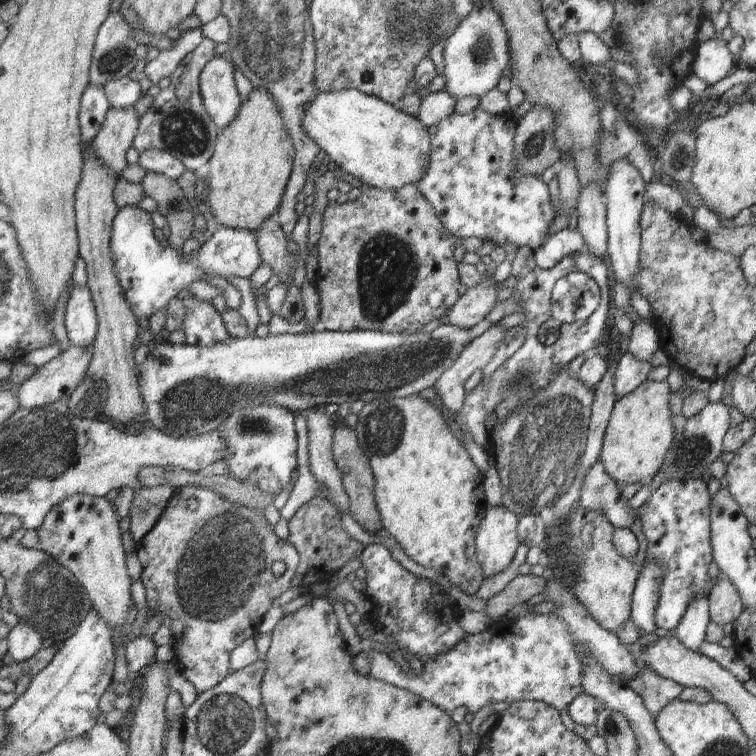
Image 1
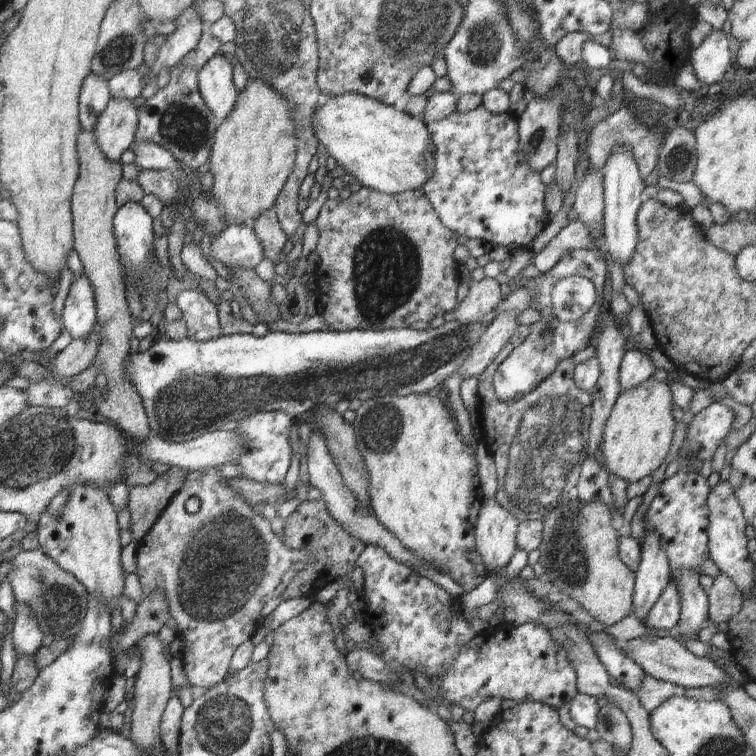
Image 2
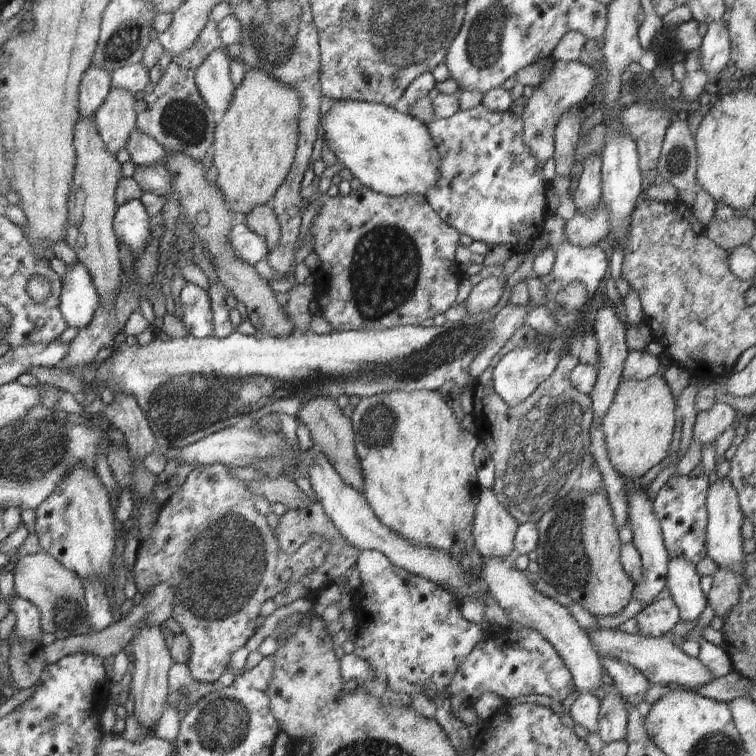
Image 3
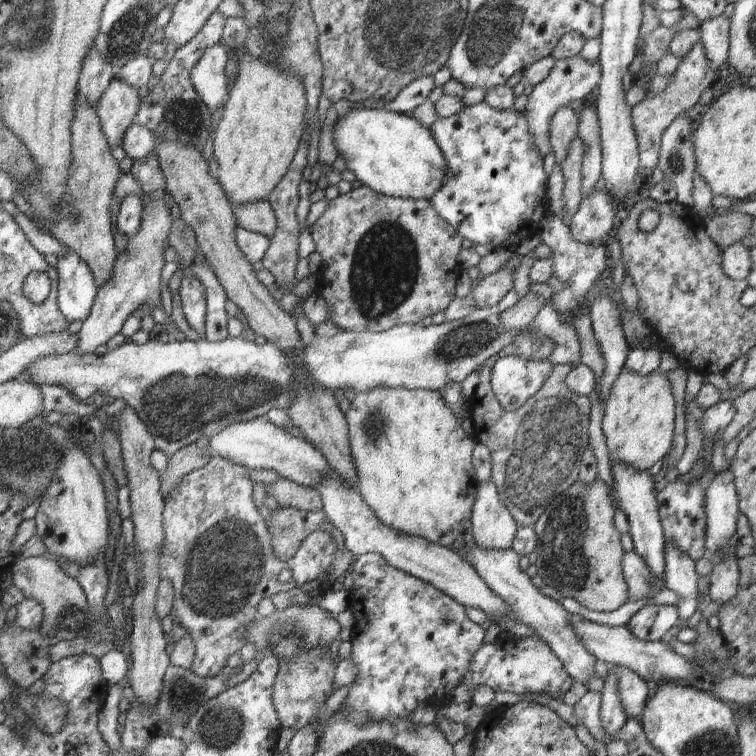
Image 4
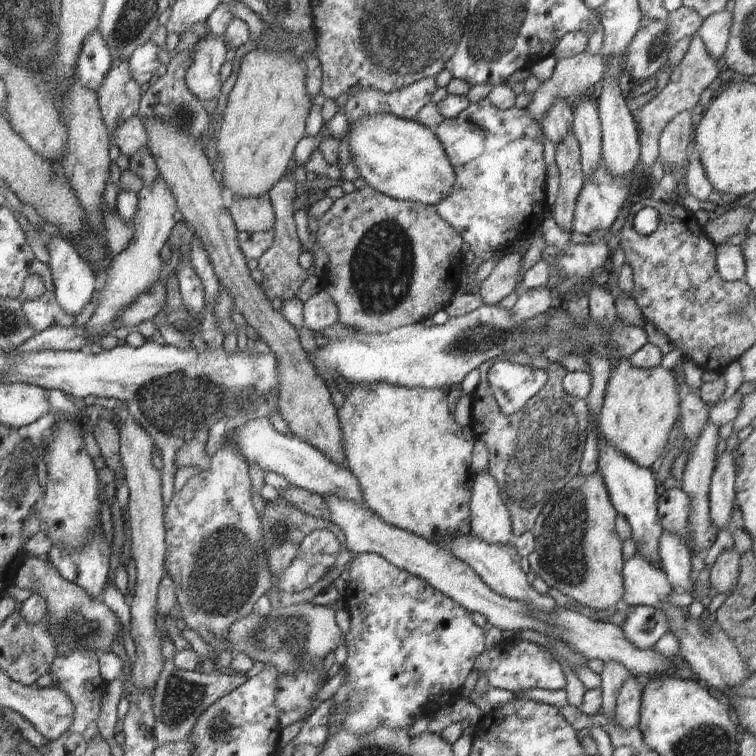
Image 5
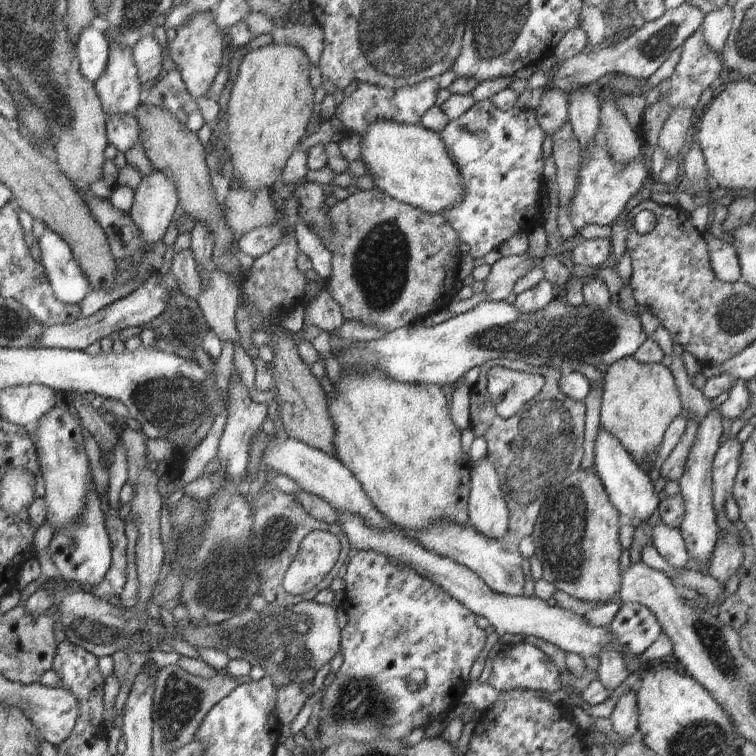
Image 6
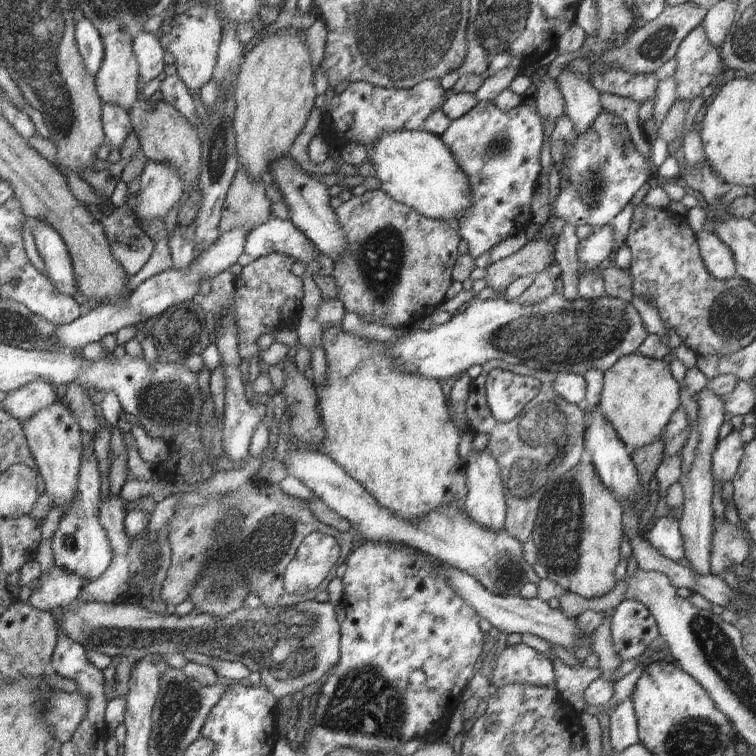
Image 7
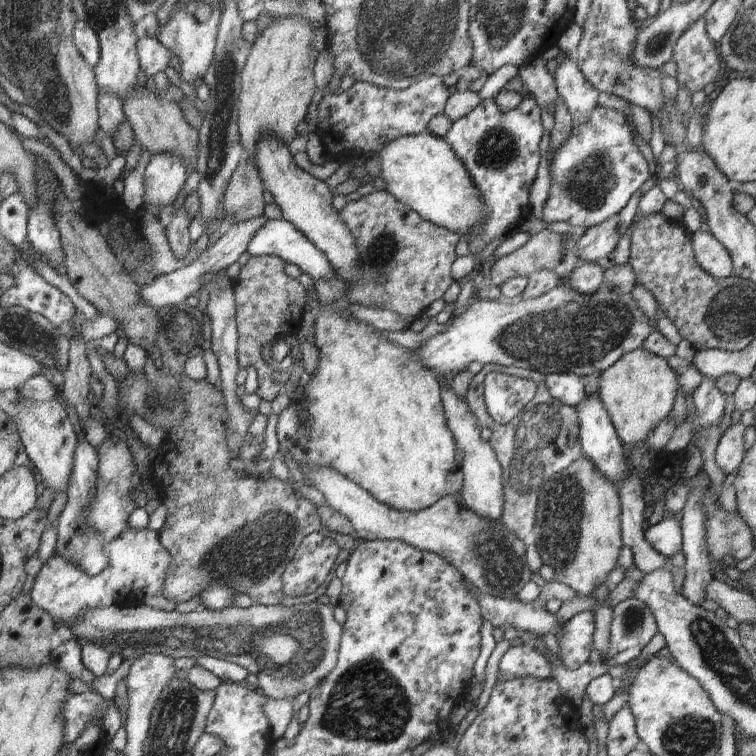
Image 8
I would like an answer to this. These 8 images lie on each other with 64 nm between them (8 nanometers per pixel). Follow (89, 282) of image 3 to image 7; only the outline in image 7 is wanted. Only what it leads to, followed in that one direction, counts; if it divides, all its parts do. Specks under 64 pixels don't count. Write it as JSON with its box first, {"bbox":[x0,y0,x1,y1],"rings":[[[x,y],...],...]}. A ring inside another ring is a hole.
{"bbox":[30,220,79,295],"rings":[[[30,220],[32,238],[36,250],[46,265],[48,278],[60,293],[73,295],[79,291],[75,286],[75,277],[70,263],[67,247],[56,230],[42,220]]]}

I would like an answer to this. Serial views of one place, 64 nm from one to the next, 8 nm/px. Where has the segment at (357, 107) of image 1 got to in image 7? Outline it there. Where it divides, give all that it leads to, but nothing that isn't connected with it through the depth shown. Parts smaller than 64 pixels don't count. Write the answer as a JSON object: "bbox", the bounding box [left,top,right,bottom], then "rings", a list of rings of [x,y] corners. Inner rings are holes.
{"bbox":[367,129,472,225],"rings":[[[423,129],[394,130],[394,132],[390,130],[390,132],[381,132],[378,140],[372,144],[372,148],[368,148],[368,151],[367,161],[374,164],[375,176],[382,182],[380,189],[394,200],[407,205],[416,212],[420,212],[419,214],[422,214],[422,216],[433,220],[444,220],[453,225],[458,218],[458,214],[466,212],[472,206],[468,178],[452,158],[452,152],[446,148],[446,144],[440,136]]]}

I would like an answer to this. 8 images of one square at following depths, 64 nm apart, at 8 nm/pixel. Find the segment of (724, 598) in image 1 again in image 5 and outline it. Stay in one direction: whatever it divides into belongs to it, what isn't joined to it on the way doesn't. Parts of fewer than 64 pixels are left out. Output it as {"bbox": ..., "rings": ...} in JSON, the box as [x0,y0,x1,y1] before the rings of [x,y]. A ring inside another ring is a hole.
{"bbox":[710,549,741,594],"rings":[[[735,549],[720,552],[716,563],[710,570],[711,590],[717,594],[732,591],[739,578],[739,563],[741,554]]]}

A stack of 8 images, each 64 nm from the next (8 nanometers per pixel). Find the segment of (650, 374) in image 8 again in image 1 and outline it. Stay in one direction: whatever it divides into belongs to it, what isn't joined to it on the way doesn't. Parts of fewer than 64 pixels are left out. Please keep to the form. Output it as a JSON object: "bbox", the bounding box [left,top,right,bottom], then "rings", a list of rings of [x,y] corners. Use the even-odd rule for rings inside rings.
{"bbox":[599,380,676,486],"rings":[[[646,380],[614,403],[599,461],[616,483],[624,486],[635,482],[649,485],[660,470],[676,434],[668,404],[670,393],[668,381]]]}

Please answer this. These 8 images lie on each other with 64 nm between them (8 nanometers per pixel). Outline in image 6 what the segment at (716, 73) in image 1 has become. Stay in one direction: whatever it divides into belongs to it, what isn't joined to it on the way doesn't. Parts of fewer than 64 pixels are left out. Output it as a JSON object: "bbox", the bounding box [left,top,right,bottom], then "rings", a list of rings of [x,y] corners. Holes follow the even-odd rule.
{"bbox":[700,4,733,56],"rings":[[[724,4],[718,10],[706,14],[700,31],[712,52],[719,56],[726,46],[728,36],[732,27],[733,8]]]}

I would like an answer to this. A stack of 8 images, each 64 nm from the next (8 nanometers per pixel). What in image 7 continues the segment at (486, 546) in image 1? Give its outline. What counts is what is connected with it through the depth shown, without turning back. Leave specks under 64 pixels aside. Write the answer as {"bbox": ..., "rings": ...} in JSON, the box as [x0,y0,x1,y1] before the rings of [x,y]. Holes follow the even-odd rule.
{"bbox":[464,449,507,531],"rings":[[[472,449],[466,459],[467,490],[464,512],[477,524],[494,531],[504,529],[507,512],[504,492],[500,478],[500,468],[494,456],[487,449]]]}

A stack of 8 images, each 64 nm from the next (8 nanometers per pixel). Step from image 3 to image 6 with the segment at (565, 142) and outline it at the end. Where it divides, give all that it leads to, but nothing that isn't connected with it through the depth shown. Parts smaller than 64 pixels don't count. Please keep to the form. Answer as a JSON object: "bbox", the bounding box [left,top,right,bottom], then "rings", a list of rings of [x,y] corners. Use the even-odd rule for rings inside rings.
{"bbox":[534,85,569,136],"rings":[[[550,85],[544,88],[540,105],[534,112],[543,132],[554,136],[566,122],[569,122],[568,95],[560,90],[554,90]]]}

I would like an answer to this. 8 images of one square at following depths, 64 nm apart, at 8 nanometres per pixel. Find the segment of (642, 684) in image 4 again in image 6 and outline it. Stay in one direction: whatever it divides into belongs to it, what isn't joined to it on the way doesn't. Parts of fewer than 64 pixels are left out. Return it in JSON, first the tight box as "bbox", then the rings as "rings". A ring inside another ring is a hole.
{"bbox":[610,689,638,743],"rings":[[[630,689],[620,696],[614,712],[610,714],[612,730],[618,734],[620,740],[628,740],[628,743],[631,743],[638,738],[638,718],[636,691]]]}

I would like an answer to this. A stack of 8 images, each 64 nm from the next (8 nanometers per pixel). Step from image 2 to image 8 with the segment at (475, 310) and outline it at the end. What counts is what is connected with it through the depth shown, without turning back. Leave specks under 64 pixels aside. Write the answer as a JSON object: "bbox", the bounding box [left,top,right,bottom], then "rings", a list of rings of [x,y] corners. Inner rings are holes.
{"bbox":[488,230,564,286],"rings":[[[542,230],[512,254],[500,258],[490,269],[488,285],[502,286],[506,280],[530,277],[538,270],[554,270],[560,267],[564,252],[562,235],[552,230]]]}

